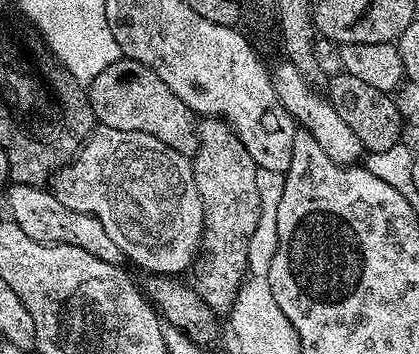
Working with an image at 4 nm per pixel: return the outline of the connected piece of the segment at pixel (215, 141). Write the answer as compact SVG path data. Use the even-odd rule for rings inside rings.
M206 118L197 125L198 149L192 157L194 166L194 181L196 190L200 194L202 213L204 214L204 228L202 229L202 246L200 264L202 269L198 272L198 281L192 284L195 292L215 314L229 313L234 307L234 299L242 288L242 282L248 275L246 263L250 260L250 239L258 228L258 218L263 217L260 194L256 190L256 174L258 167L252 162L252 154L244 150L240 138L226 125L226 121L217 118Z

